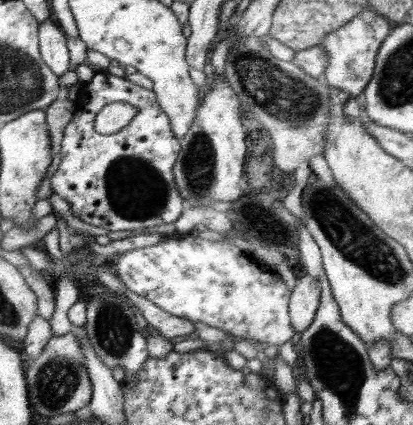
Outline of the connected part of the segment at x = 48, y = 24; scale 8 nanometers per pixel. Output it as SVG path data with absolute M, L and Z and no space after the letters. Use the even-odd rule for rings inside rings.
M47 19L39 23L39 50L46 65L58 76L69 70L70 56L66 43L67 35L61 27Z

